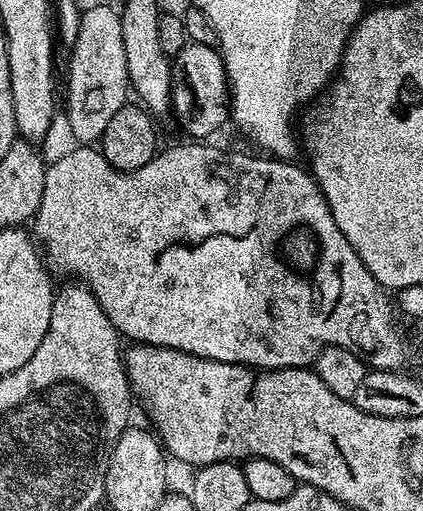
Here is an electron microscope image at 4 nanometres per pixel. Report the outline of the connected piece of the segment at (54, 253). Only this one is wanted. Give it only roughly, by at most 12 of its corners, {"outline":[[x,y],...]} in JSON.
{"outline":[[294,161],[47,166],[49,270],[119,336],[402,371],[395,304]]}

